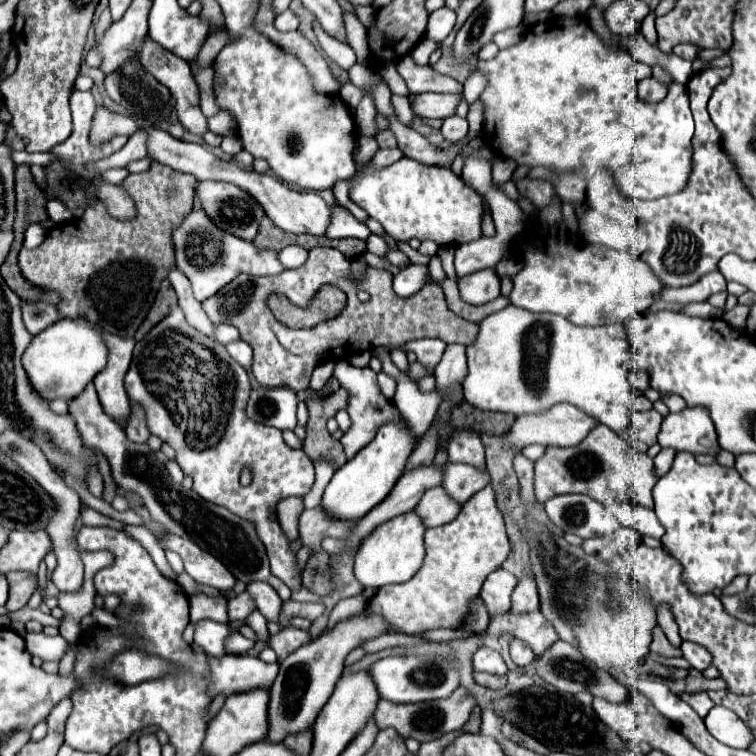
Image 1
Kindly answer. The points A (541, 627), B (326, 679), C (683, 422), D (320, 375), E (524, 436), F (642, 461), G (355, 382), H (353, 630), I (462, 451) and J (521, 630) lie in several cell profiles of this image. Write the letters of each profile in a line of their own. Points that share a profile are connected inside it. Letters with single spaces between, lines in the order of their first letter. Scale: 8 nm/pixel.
A J
B H
C
D
E
F
G
I

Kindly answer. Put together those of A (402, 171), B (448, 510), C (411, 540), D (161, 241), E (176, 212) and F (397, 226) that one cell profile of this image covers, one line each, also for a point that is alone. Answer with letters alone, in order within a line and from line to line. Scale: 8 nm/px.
A F
B
C
D E

